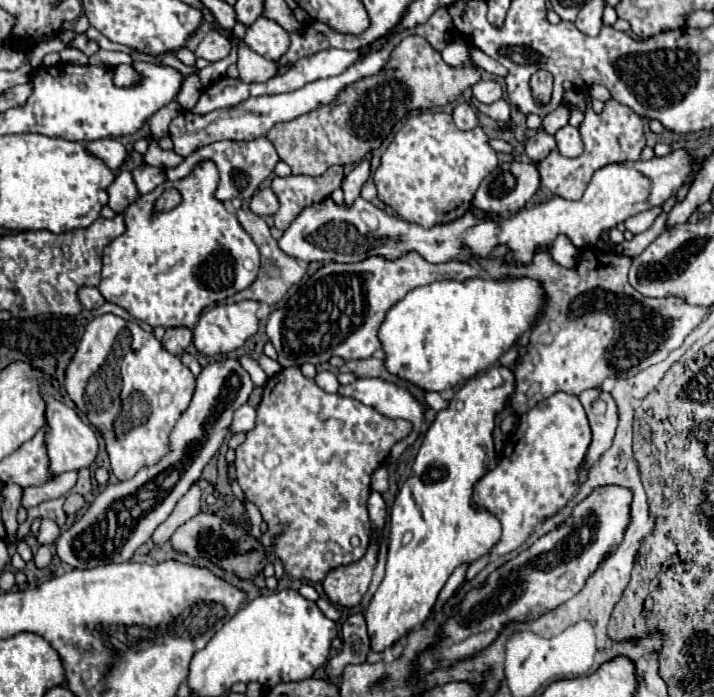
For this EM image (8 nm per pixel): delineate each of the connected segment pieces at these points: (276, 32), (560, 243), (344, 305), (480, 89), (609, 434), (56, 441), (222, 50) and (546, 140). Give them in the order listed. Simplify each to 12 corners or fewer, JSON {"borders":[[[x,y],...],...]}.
{"borders":[[[258,17],[244,35],[246,45],[266,59],[280,59],[290,33]],[[564,235],[554,241],[550,255],[566,269],[576,267],[578,249]],[[420,255],[328,263],[266,325],[282,369],[372,357],[410,289],[466,281]],[[480,79],[472,93],[480,103],[498,101],[504,91],[494,79]],[[602,389],[580,393],[592,443],[588,467],[610,447],[618,427],[618,405]],[[52,395],[46,405],[50,475],[90,467],[94,431]],[[206,33],[194,53],[212,63],[228,57],[230,39]],[[538,129],[526,141],[526,155],[540,163],[556,149],[554,135]]]}

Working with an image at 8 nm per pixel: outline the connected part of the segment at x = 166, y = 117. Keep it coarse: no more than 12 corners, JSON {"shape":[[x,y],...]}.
{"shape":[[174,99],[152,115],[154,139],[168,135],[168,125],[182,105]]}

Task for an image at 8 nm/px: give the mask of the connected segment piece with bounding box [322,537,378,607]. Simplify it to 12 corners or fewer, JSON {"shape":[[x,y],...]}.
{"shape":[[376,541],[352,565],[332,569],[324,593],[332,603],[356,607],[376,567]]}

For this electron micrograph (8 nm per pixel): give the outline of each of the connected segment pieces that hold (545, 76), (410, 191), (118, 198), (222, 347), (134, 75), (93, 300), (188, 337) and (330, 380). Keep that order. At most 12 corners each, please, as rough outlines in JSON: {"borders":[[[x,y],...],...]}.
{"borders":[[[548,71],[532,75],[534,99],[544,105],[551,100],[552,75]],[[406,119],[378,199],[432,227],[462,217],[498,167],[482,127]],[[130,171],[108,187],[108,205],[122,213],[140,193]],[[258,301],[216,305],[200,315],[194,345],[228,353],[256,335]],[[131,64],[114,67],[116,87],[134,87],[142,77]],[[82,287],[78,297],[86,309],[106,303],[96,287]],[[170,327],[162,345],[174,355],[192,343],[192,329]],[[330,371],[316,375],[320,389],[338,391],[340,383]]]}

